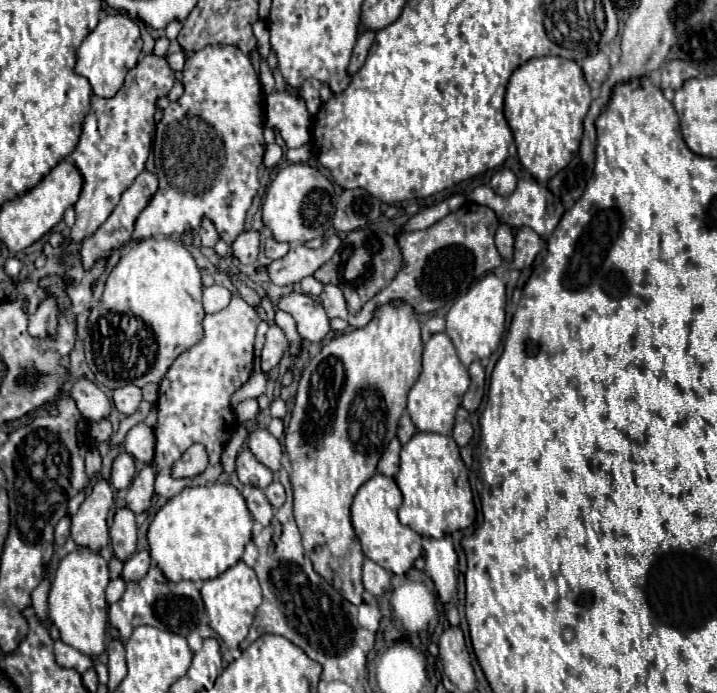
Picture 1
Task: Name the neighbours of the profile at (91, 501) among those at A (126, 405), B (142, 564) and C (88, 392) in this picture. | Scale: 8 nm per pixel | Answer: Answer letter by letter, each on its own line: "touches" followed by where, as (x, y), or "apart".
A: apart
B: apart
C: apart

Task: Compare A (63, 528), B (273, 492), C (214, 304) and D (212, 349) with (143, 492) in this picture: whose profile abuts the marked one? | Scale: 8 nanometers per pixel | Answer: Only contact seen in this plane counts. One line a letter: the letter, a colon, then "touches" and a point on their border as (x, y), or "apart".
A: apart
B: apart
C: apart
D: touches (156, 477)

